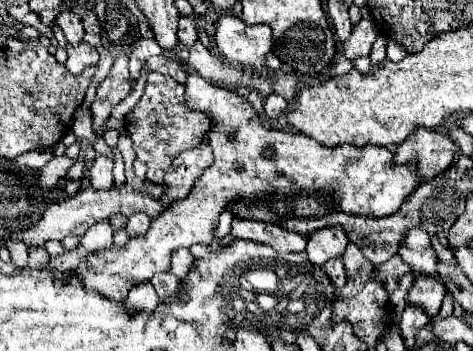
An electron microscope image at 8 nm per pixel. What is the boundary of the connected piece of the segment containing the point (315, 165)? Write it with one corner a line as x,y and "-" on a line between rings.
188,66
184,68
188,72
186,106
210,112
214,118
214,124
206,134
214,152
214,164
206,168
186,198
174,202
168,212
152,220
152,228
144,236
130,238
126,246
112,244
104,250
90,252
88,260
72,270
84,280
84,288
100,292
100,296
108,300
124,302
132,286
148,282
156,272
170,270
170,256
174,250
190,248
192,244
210,244
218,216
232,200
322,192
330,194
332,204
340,212
382,218
396,212
406,196
410,196
412,188
420,184
414,164
394,164
394,154
382,146
358,148
342,144
326,148
304,134
266,130
250,102
226,88
210,84
200,78
196,70

